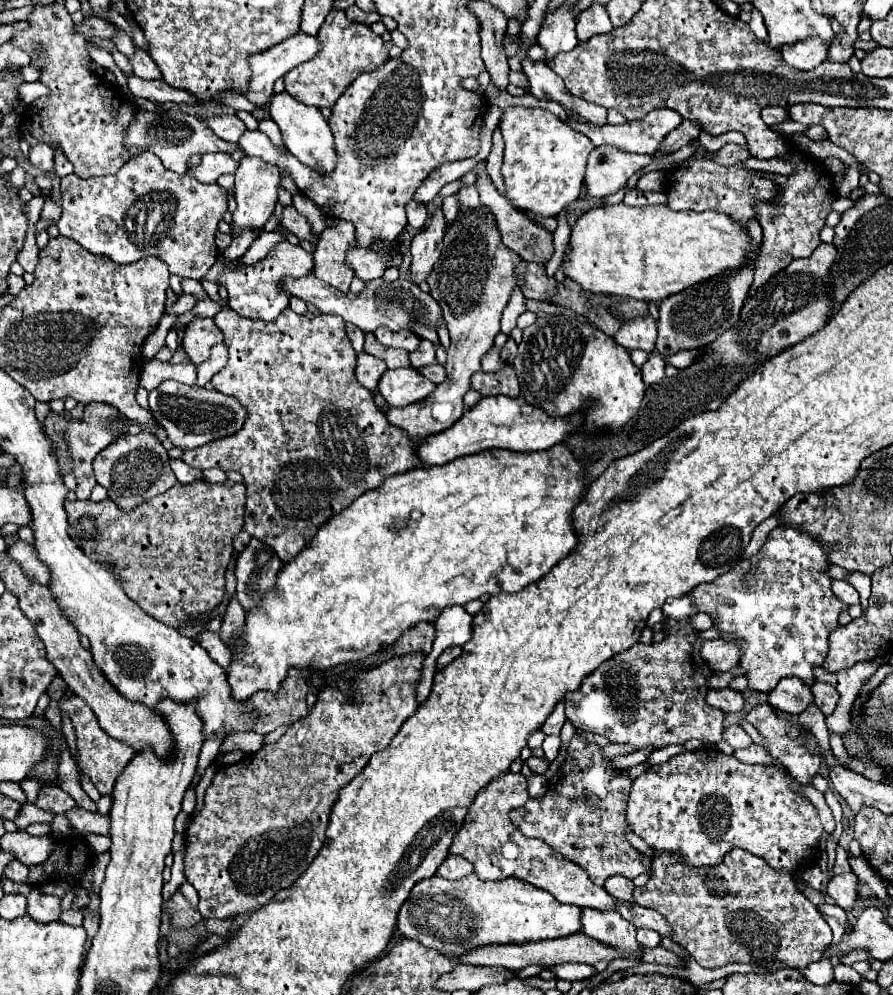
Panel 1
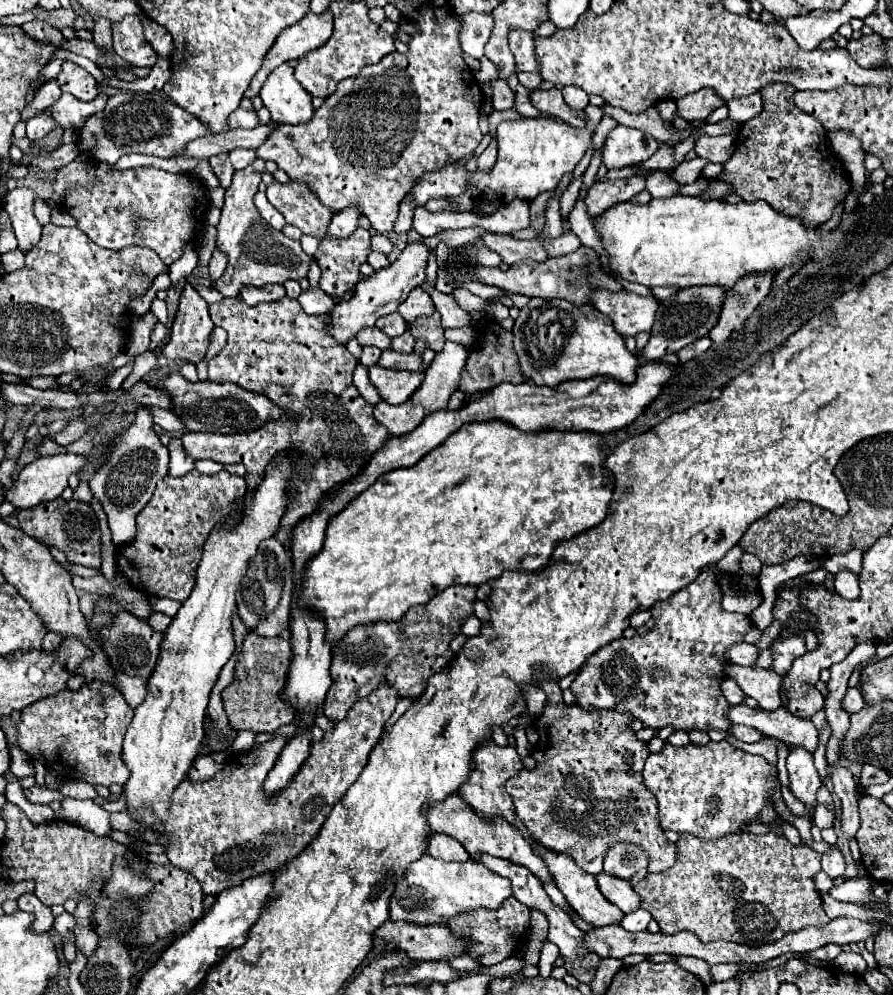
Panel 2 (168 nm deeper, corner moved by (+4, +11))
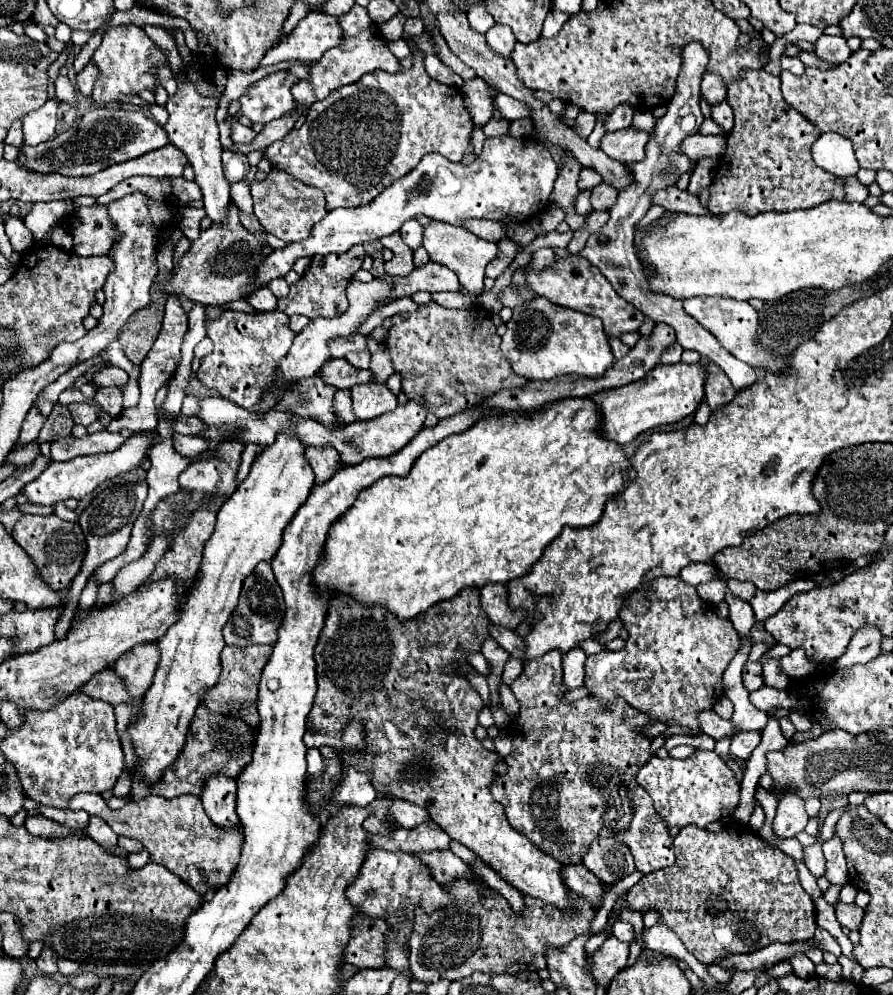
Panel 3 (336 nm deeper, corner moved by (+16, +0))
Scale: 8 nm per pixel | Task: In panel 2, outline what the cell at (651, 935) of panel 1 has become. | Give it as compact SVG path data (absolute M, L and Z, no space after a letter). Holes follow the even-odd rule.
M638 908L638 910L630 912L630 914L626 914L624 920L620 922L620 926L622 926L624 930L628 930L628 932L640 932L640 930L644 930L644 928L648 926L650 920L652 920L652 916L648 914L648 910Z

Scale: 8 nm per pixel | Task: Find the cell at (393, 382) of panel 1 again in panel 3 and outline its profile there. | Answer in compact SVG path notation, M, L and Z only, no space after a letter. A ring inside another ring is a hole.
M366 383L366 385L354 385L350 391L352 391L354 413L362 421L374 419L382 413L390 413L398 405L398 399L388 389L388 385Z

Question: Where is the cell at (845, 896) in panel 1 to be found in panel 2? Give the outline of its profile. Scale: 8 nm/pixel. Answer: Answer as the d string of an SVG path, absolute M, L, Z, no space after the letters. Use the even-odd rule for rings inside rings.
M832 846L828 852L822 854L822 870L830 876L830 878L836 878L836 876L842 876L844 874L844 858L842 858L842 852Z

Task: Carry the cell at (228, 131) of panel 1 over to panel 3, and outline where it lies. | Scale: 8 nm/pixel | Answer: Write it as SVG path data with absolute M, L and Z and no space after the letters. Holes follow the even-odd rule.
M236 121L236 123L232 123L232 135L230 137L234 143L250 143L256 137L256 133L250 127L244 127Z

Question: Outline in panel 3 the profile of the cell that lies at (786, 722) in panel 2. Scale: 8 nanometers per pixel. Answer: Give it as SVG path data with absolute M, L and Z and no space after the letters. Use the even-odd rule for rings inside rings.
M702 711L698 715L698 721L700 721L700 729L702 733L710 735L714 741L720 741L728 735L734 735L736 733L736 727L730 719L722 719L716 711Z

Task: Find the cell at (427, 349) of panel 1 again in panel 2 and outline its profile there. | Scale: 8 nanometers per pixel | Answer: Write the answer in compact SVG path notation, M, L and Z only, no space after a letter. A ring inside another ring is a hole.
M404 332L402 336L396 336L396 338L392 338L392 350L396 350L396 352L404 352L404 354L408 354L408 352L412 352L412 348L414 348L414 338L412 338L412 334L408 334L408 332Z

